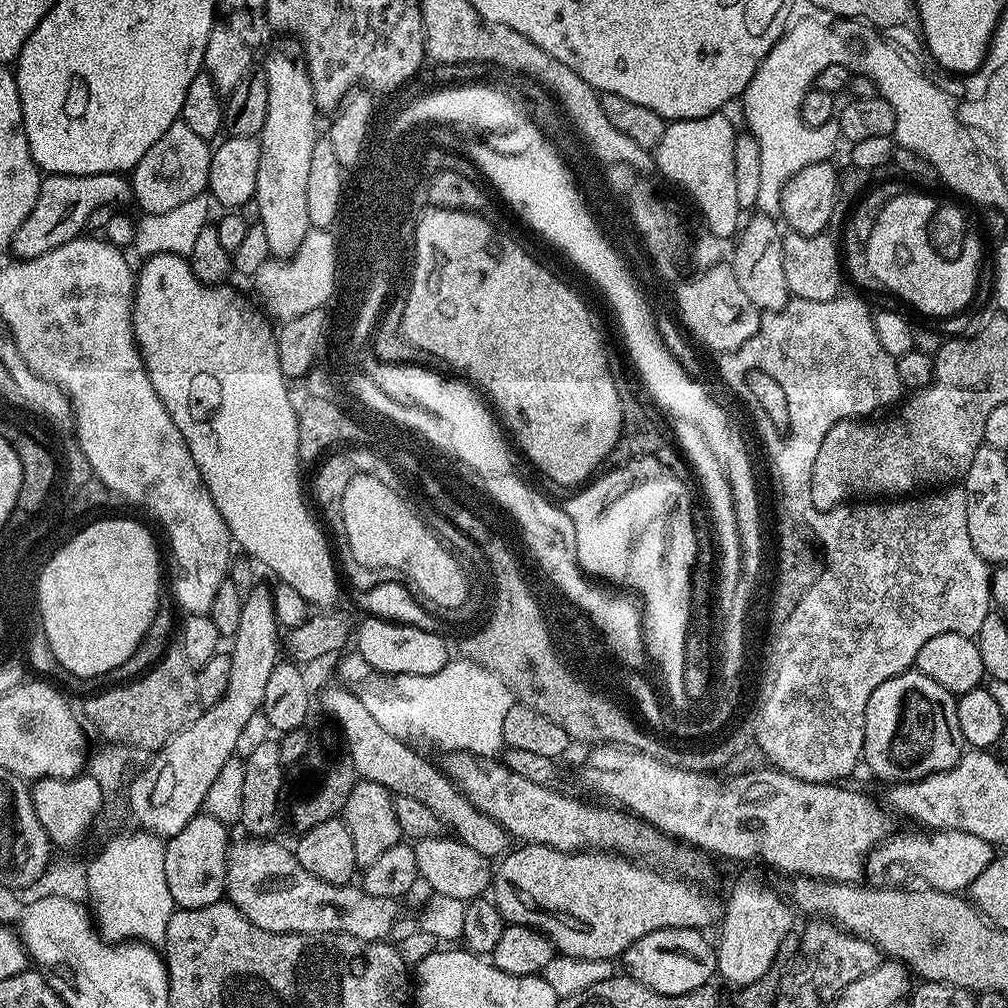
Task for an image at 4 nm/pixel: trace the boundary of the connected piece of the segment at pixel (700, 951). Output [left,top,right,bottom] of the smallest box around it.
[622,928,717,996]

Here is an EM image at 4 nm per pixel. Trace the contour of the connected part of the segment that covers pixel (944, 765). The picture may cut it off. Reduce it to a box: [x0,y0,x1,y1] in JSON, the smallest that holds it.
[863,670,966,785]

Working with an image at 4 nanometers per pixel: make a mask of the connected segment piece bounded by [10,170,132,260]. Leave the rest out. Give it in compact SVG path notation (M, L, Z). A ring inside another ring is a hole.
M119 171L103 172L102 174L90 174L89 176L54 176L45 175L40 181L38 190L38 202L34 202L34 210L18 226L10 245L10 252L13 257L29 260L38 258L38 254L46 254L66 242L77 239L85 231L90 214L98 210L98 206L119 206L119 204L129 203L132 200L132 185L127 175Z

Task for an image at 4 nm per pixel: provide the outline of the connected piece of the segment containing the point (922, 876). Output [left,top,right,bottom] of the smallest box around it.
[866,830,994,893]

